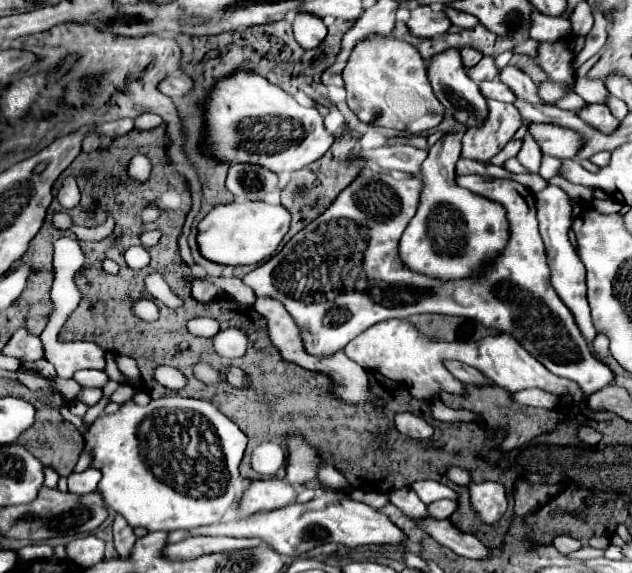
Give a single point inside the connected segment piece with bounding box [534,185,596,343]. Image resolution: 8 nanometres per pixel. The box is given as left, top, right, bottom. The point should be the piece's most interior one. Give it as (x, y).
(553, 207)

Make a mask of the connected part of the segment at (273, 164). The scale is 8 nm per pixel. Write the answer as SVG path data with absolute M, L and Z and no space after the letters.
M248 71L222 79L220 85L214 87L206 101L206 123L206 149L218 159L228 163L256 163L274 173L298 171L324 157L334 143L334 137L324 129L316 107L300 105L280 87L270 85L264 77L256 77Z

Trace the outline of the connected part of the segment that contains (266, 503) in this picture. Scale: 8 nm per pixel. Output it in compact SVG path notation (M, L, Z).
M258 479L244 491L240 513L250 517L252 513L266 513L270 509L282 509L284 505L294 503L298 497L296 487L288 485L282 479Z

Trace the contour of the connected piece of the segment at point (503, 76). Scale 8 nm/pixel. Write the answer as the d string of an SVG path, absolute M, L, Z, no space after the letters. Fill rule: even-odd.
M510 65L504 67L504 69L500 71L500 81L506 83L518 99L528 101L528 103L532 103L532 105L544 105L544 101L540 101L540 95L536 95L536 85L534 85L532 79L530 79L526 73L522 73L520 69L510 67Z

